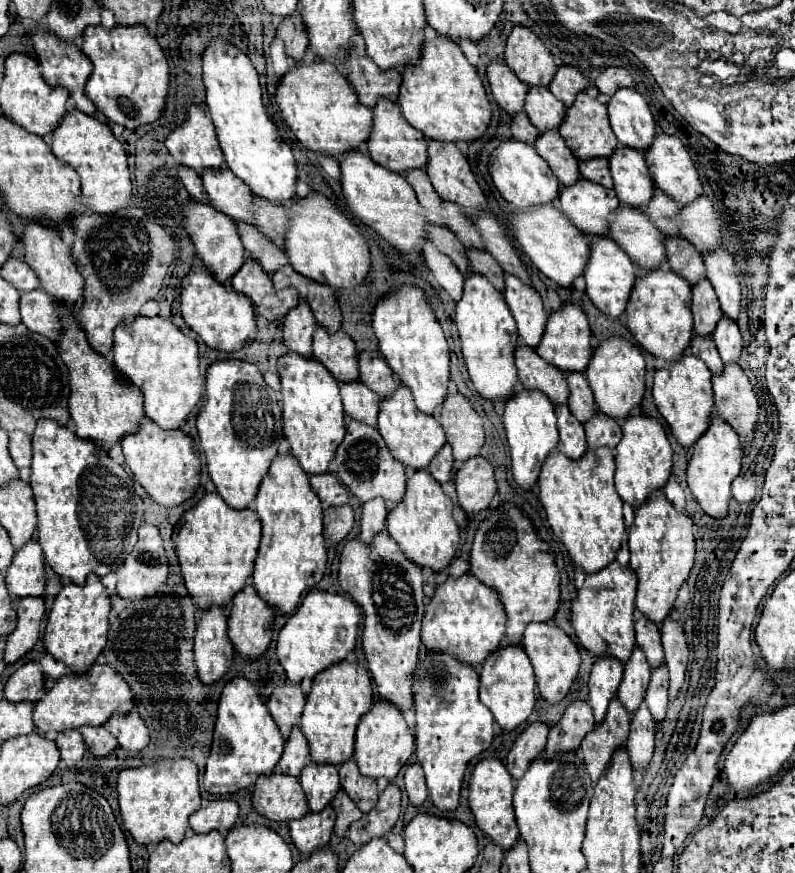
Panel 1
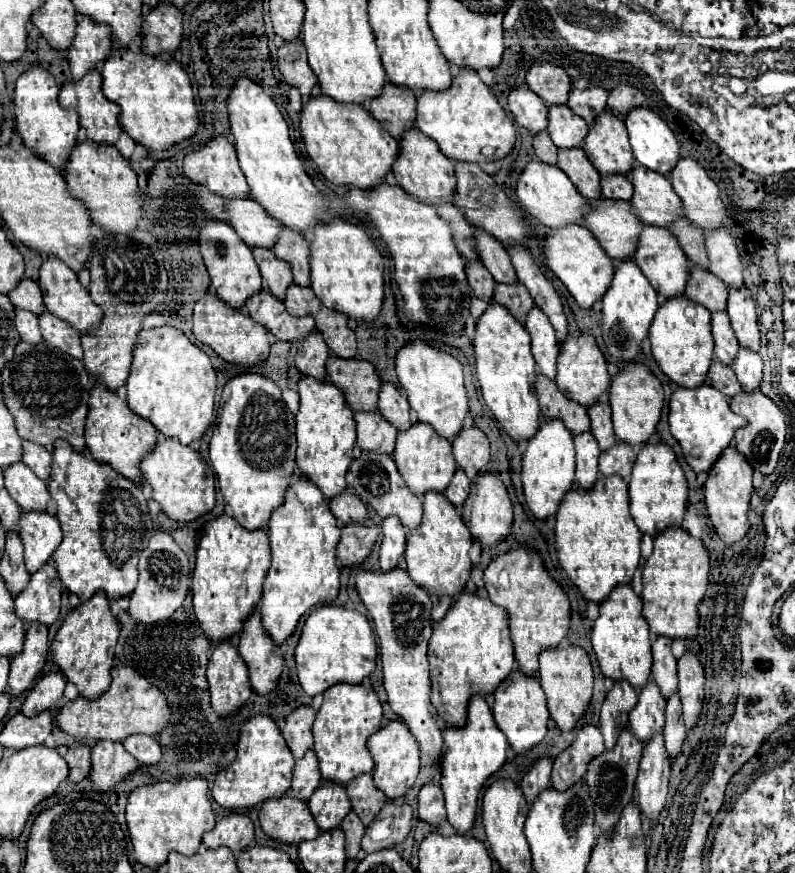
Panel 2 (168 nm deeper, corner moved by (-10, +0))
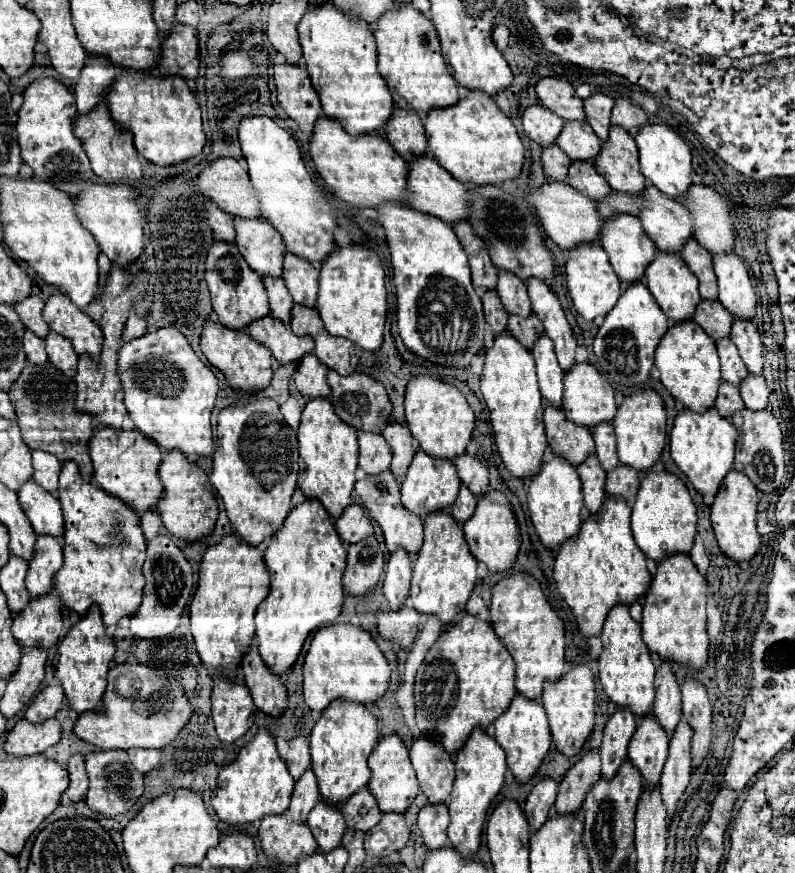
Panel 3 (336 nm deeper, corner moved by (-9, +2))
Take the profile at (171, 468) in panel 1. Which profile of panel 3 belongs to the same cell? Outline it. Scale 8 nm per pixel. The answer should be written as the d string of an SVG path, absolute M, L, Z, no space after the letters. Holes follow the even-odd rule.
M171 450L165 454L159 466L159 478L165 492L163 498L157 502L157 512L165 528L173 536L183 538L187 542L195 542L211 534L217 520L217 500L207 474L195 462L189 462L181 450Z

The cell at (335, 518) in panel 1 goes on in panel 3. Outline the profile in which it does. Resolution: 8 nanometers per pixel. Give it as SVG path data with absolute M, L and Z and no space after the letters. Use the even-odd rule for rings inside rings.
M371 534L361 542L347 544L347 566L343 574L343 584L349 594L367 594L383 572L385 558L381 552L381 544Z

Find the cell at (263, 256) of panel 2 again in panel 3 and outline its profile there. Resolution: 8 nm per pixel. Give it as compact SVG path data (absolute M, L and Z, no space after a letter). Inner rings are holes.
M263 276L263 284L267 288L271 314L283 322L289 322L293 298L291 298L285 282L281 278L275 278L275 276Z

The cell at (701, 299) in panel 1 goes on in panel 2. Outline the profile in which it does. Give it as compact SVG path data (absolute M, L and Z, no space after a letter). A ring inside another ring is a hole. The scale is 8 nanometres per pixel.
M718 312L718 314L712 314L712 336L714 336L714 356L726 364L726 366L732 366L740 346L738 346L738 340L734 336L734 330L728 322L728 314L726 312Z

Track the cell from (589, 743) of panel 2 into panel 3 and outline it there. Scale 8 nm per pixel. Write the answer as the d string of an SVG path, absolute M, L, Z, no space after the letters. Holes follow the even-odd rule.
M589 748L561 778L559 792L555 800L555 810L559 814L577 812L585 800L591 784L601 776L601 758L597 748Z

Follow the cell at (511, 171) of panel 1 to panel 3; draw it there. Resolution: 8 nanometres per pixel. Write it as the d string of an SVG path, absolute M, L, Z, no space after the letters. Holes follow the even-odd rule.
M545 182L537 190L531 192L531 204L537 210L537 216L543 224L545 234L559 246L559 248L573 248L577 242L597 242L603 218L597 212L597 204L583 196L579 190L569 186L567 182Z

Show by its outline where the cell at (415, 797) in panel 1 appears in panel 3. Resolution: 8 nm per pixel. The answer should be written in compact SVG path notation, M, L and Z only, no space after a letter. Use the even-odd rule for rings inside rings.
M427 802L419 810L417 826L421 830L421 836L429 848L443 848L449 844L447 840L447 826L449 826L449 814L447 814L447 804L431 804Z

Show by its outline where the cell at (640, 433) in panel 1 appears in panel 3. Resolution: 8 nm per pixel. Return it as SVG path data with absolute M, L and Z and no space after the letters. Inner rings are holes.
M647 470L641 478L631 514L633 538L645 556L659 562L677 552L689 552L697 532L697 512L687 486L677 474L667 470Z

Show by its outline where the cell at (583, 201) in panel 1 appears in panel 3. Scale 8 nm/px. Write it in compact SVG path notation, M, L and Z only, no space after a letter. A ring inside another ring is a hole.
M615 214L615 216L607 218L603 222L603 228L601 228L601 234L599 234L599 242L601 242L603 250L609 256L609 262L613 266L613 270L617 272L617 276L623 282L641 280L643 272L645 272L645 266L653 260L655 250L657 250L655 244L651 244L651 238L643 232L643 226L639 224L639 218L631 216L631 214Z

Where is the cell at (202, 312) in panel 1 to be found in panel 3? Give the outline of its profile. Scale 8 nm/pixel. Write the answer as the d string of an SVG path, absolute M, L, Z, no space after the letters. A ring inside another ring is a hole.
M211 314L205 324L203 324L203 332L201 332L201 352L207 356L209 364L219 368L229 384L233 388L239 390L261 390L265 386L269 386L271 380L271 352L267 352L265 344L259 344L255 338L251 338L245 330L233 330L223 326L215 314Z

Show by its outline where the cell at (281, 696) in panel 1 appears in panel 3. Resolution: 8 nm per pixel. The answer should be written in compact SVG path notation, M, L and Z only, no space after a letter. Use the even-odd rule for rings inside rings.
M297 736L289 742L289 752L287 752L287 768L291 776L297 780L307 766L311 766L311 754L309 754L309 740L303 736Z

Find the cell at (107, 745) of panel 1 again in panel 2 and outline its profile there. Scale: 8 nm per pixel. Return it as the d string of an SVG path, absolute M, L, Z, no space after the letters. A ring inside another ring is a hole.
M102 740L92 748L92 788L94 792L106 794L114 792L118 784L122 784L128 776L132 776L138 768L136 758L124 750L120 742Z

